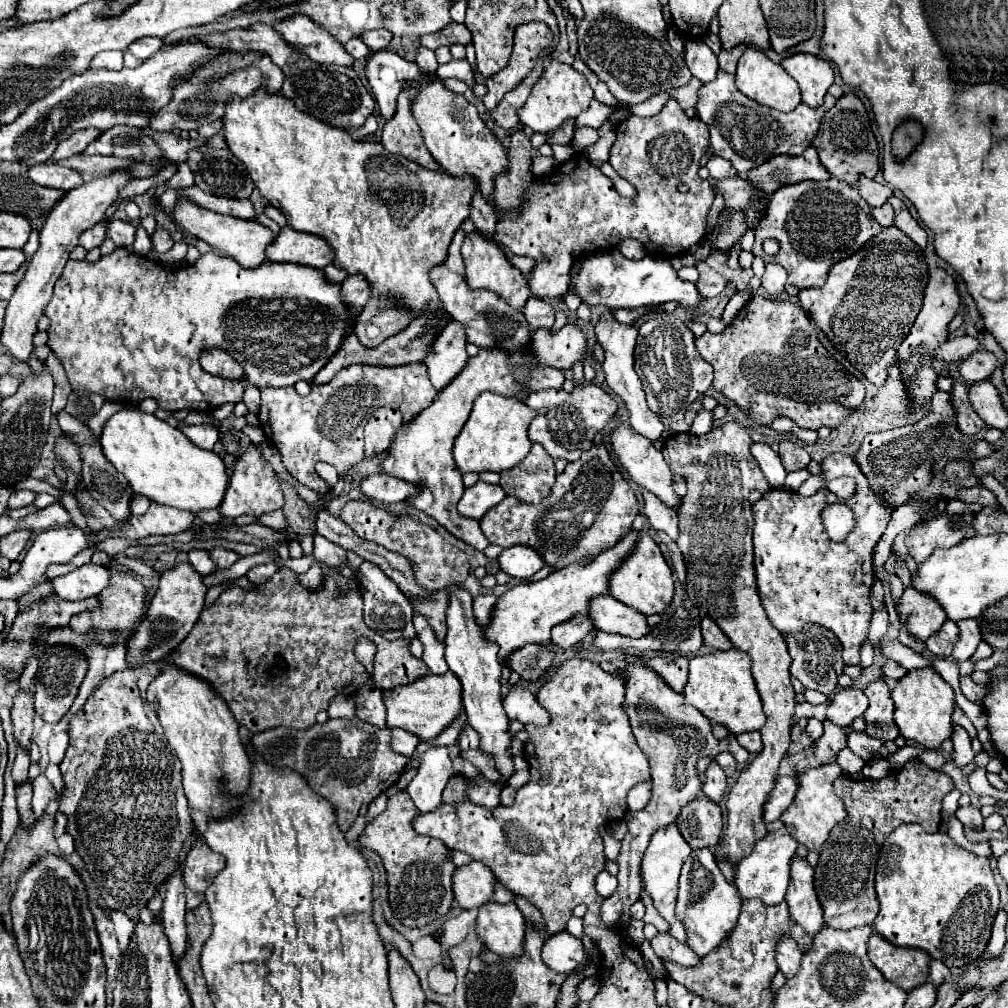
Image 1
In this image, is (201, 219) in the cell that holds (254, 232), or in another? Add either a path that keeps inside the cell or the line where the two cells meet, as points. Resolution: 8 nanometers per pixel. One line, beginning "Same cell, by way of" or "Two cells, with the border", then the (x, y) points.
Same cell, by way of (229, 236)

